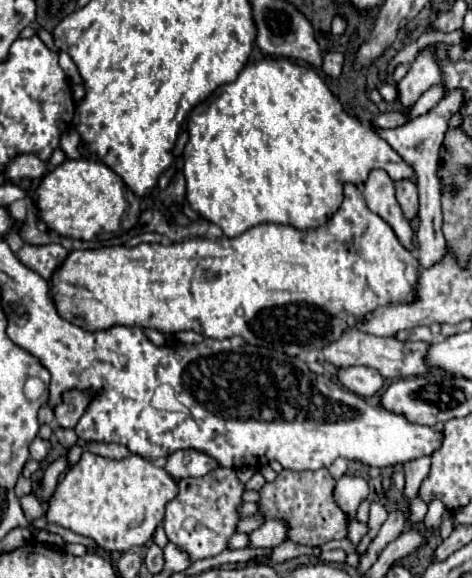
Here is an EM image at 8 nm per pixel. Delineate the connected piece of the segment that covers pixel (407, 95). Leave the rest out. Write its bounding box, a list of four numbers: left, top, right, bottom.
[398,44,444,108]

